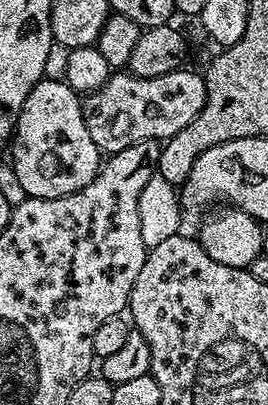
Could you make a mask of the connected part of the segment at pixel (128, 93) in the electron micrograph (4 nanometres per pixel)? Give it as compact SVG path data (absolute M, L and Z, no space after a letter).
M180 68L173 72L165 72L165 76L149 76L142 78L130 72L115 72L101 88L86 95L82 99L85 128L89 128L89 136L93 136L93 144L107 156L121 152L121 148L129 148L129 144L166 140L171 138L185 124L189 124L201 112L207 99L207 80L202 73Z

